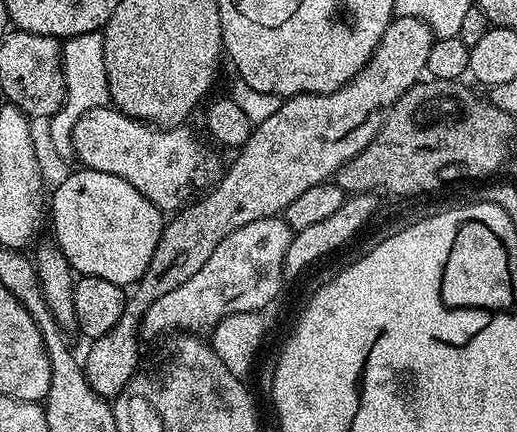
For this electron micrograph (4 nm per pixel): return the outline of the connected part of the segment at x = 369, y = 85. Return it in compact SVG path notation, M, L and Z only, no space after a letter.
M397 16L383 32L383 38L379 42L377 51L373 57L359 70L359 74L351 77L346 84L334 92L308 92L302 96L291 96L282 99L279 110L271 115L267 121L256 125L252 129L250 137L245 145L241 146L237 156L229 164L225 177L206 194L202 200L194 199L186 203L172 217L173 220L164 225L159 238L159 246L155 246L155 254L151 254L151 262L147 262L147 270L132 285L131 291L125 298L125 309L113 329L107 334L96 337L89 348L89 353L83 356L83 369L85 378L90 386L106 398L116 398L122 390L131 382L131 378L137 375L139 365L137 359L141 356L141 348L137 345L141 330L141 319L147 314L147 306L155 302L155 298L163 298L171 290L183 286L187 278L194 274L211 258L215 246L239 230L239 226L247 226L247 222L259 222L259 218L271 218L281 216L299 194L311 190L311 186L319 186L330 178L336 177L337 171L359 154L375 138L375 134L381 129L381 124L393 103L406 92L412 84L418 83L426 75L427 54L431 54L431 46L435 37L429 24L419 18L407 18Z

